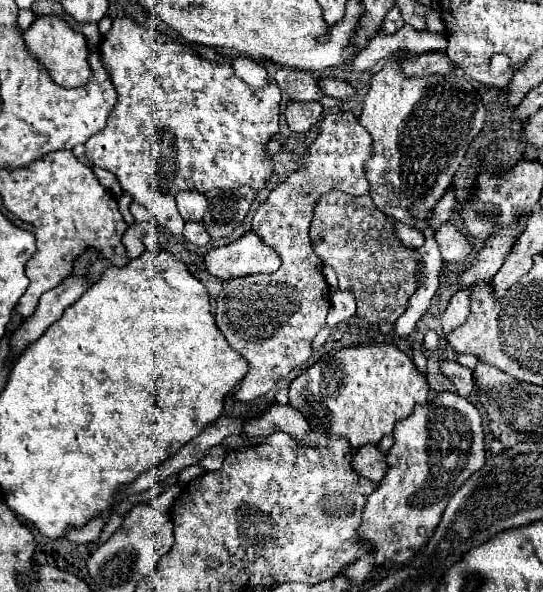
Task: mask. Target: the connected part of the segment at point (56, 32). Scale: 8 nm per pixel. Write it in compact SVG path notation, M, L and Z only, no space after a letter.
M39 16L39 18L35 18L35 22L29 26L29 30L25 32L23 38L25 38L29 50L49 70L51 78L55 82L59 82L59 86L79 88L79 86L87 84L87 80L91 78L93 70L87 64L87 58L89 58L87 38L81 32L75 32L63 18L59 18L59 16Z

